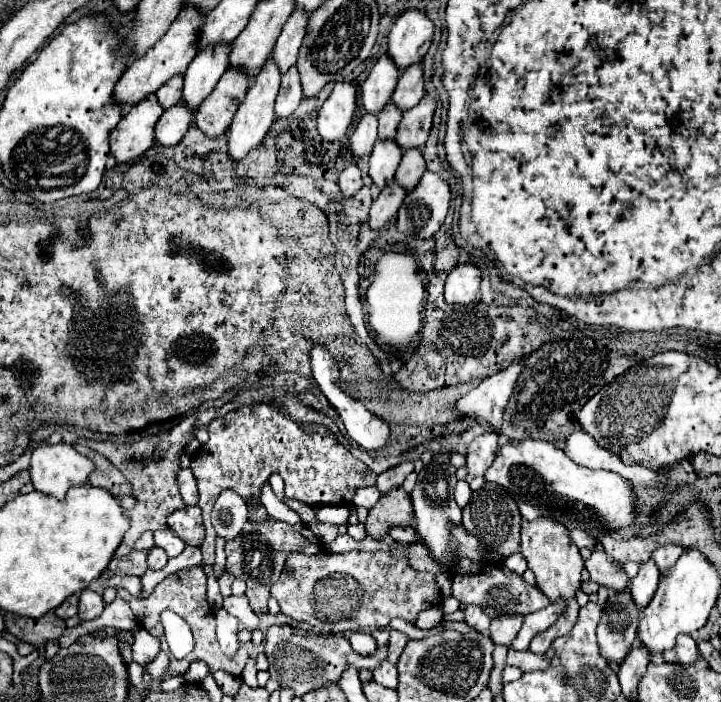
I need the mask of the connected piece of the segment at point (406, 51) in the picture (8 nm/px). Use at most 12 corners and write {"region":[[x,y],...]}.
{"region":[[417,9],[397,17],[389,55],[399,69],[417,63],[435,25]]}

